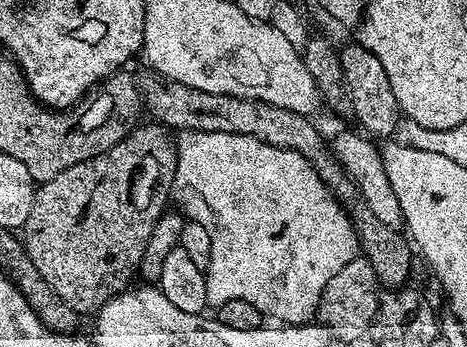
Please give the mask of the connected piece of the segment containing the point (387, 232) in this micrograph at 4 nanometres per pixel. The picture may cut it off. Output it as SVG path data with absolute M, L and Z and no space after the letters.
M148 71L144 78L141 76L138 84L140 86L140 95L144 98L144 109L147 112L152 112L156 116L153 118L159 124L167 125L169 130L187 131L190 133L233 133L234 135L246 135L279 149L289 149L295 153L301 153L312 164L317 175L331 189L333 197L343 204L348 216L351 217L352 226L356 232L356 243L359 252L368 260L370 267L374 267L374 275L380 280L381 286L385 290L391 291L393 289L403 289L409 284L408 276L412 273L412 253L414 257L414 249L410 244L409 238L399 228L390 227L386 223L382 223L382 219L378 219L378 215L374 215L374 211L370 211L368 204L360 198L359 187L353 183L351 177L348 176L348 172L340 165L340 162L334 159L333 154L326 148L326 141L320 138L319 131L308 122L311 120L305 114L286 111L286 107L274 107L270 103L251 101L250 99L242 99L234 95L214 95L210 91L191 89L177 81L170 81L167 77L162 77L155 71Z

